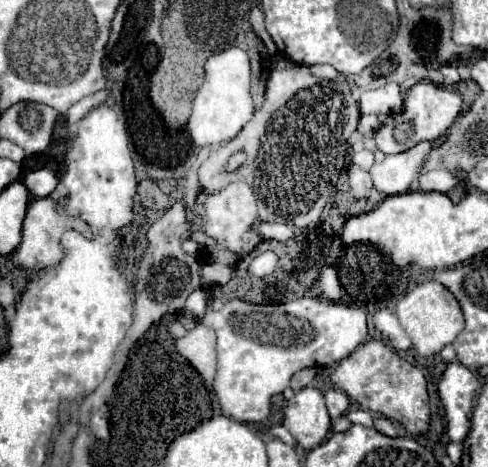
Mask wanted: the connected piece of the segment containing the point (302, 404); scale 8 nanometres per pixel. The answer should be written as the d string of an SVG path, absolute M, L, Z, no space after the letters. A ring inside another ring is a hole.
M312 386L302 388L298 394L294 394L284 410L284 426L304 450L312 450L322 444L332 426L324 394Z

